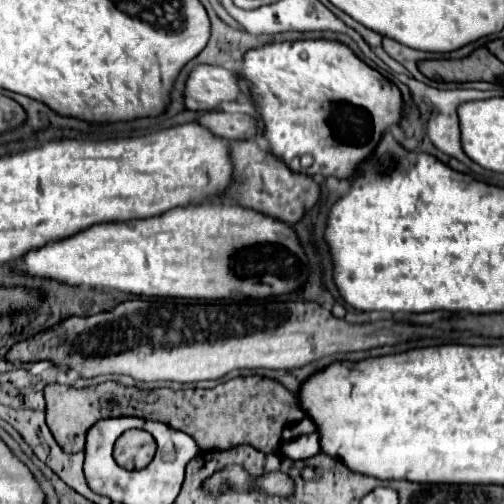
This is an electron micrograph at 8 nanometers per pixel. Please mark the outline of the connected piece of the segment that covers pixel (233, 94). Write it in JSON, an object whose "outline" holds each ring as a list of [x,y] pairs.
{"outline":[[[199,64],[189,72],[185,82],[185,108],[195,112],[215,110],[221,102],[235,100],[241,90],[237,76],[225,68]]]}

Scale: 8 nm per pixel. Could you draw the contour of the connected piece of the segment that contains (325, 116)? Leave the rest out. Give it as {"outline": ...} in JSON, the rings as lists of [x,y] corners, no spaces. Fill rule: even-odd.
{"outline":[[[295,40],[269,42],[261,48],[247,50],[241,68],[235,72],[247,82],[247,94],[255,104],[255,116],[261,122],[261,136],[269,144],[269,152],[281,158],[293,172],[309,176],[349,178],[355,166],[365,160],[377,146],[381,134],[401,118],[401,92],[377,70],[359,60],[345,44],[333,40]],[[311,152],[315,164],[301,168],[299,158]]]}

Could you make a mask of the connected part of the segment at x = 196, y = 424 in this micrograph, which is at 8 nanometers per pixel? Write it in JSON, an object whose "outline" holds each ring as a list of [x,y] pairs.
{"outline":[[[237,376],[215,388],[193,390],[135,390],[123,388],[117,382],[103,382],[87,390],[75,390],[71,386],[51,384],[45,388],[47,400],[47,426],[57,444],[67,452],[83,452],[87,430],[101,418],[113,416],[137,416],[145,420],[163,422],[175,430],[181,430],[199,444],[203,452],[235,448],[249,444],[261,452],[277,452],[281,444],[281,432],[287,424],[305,418],[305,410],[299,404],[299,396],[287,390],[283,384],[261,376]]]}

